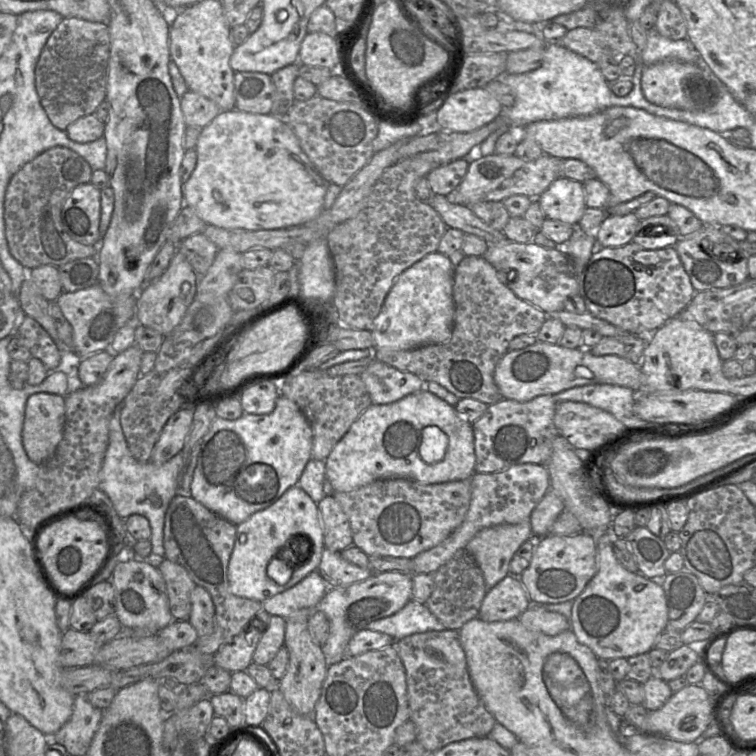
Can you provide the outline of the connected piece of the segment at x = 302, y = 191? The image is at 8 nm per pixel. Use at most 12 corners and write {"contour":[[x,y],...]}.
{"contour":[[285,118],[201,129],[184,204],[207,224],[301,226],[328,184]]}

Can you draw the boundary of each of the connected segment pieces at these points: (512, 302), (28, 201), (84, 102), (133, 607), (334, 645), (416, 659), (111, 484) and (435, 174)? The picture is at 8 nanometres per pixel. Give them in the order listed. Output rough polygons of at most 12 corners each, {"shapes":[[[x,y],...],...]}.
{"shapes":[[[482,256],[454,268],[450,341],[376,360],[460,399],[503,399],[496,364],[548,315]],[[55,146],[11,177],[11,254],[26,270],[97,257],[62,229],[61,209],[92,171]],[[63,18],[35,68],[65,130],[106,97],[106,23]],[[143,559],[109,578],[124,628],[173,621],[165,582]],[[383,571],[328,589],[329,665],[357,632],[412,599],[413,574]],[[459,631],[395,641],[426,752],[490,736]],[[108,423],[98,489],[126,519],[144,516],[155,555],[176,495],[181,450],[155,464],[135,459],[120,425]],[[465,158],[426,176],[433,194],[455,191],[468,172]]]}

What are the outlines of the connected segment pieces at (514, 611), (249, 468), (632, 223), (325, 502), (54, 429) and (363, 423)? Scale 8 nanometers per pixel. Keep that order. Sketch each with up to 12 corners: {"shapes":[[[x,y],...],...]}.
{"shapes":[[[519,576],[487,591],[478,617],[519,619],[531,605]],[[280,395],[215,417],[191,497],[238,525],[298,485],[313,432]],[[634,212],[607,215],[597,228],[597,247],[632,242],[640,220]],[[333,495],[318,502],[326,548],[353,545],[350,522]],[[28,397],[22,444],[42,465],[55,452],[65,397]],[[427,389],[371,404],[325,459],[334,491],[470,479],[472,423]]]}

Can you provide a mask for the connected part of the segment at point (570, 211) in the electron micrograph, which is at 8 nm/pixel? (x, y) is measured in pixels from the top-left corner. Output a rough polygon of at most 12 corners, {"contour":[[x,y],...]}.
{"contour":[[559,177],[536,198],[546,218],[577,226],[584,184]]}

